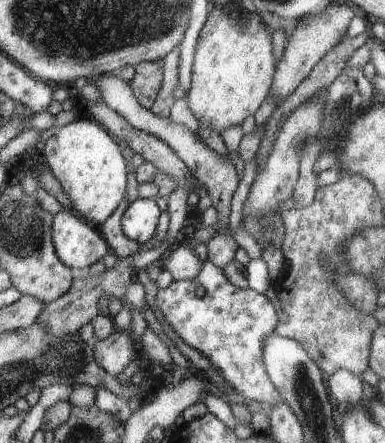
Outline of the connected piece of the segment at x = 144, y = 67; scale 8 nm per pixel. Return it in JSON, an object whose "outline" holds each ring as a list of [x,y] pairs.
{"outline":[[[142,61],[135,66],[135,74],[129,82],[135,99],[142,108],[150,109],[162,86],[164,61]]]}

